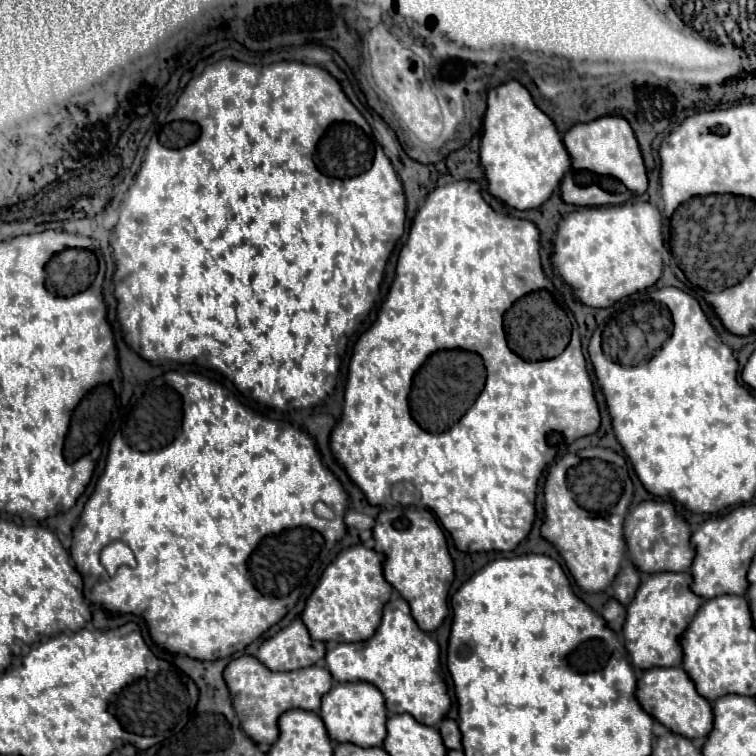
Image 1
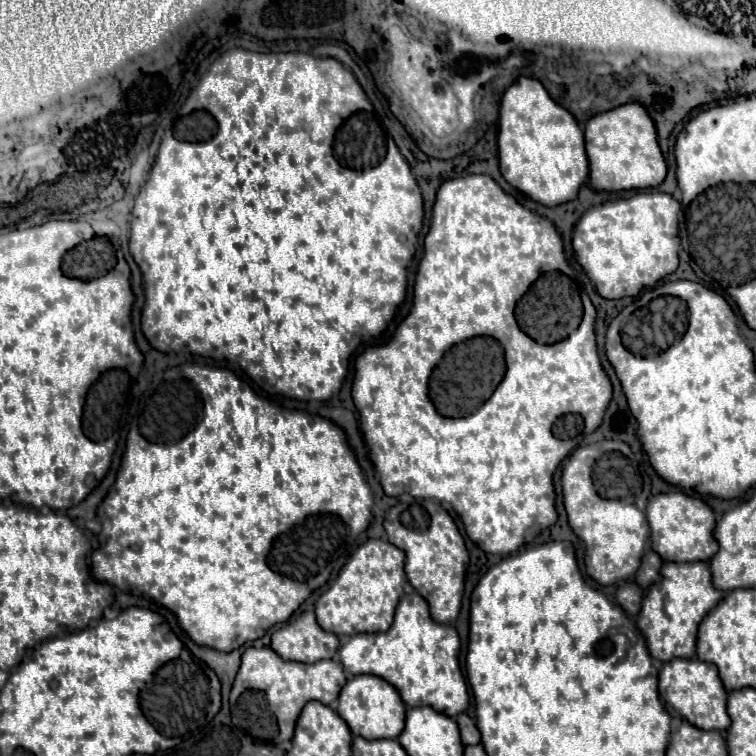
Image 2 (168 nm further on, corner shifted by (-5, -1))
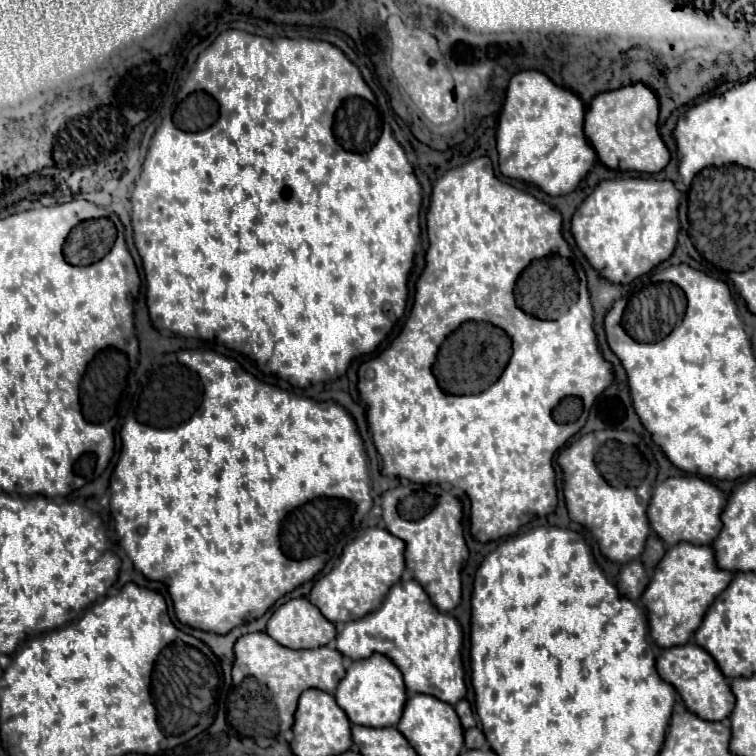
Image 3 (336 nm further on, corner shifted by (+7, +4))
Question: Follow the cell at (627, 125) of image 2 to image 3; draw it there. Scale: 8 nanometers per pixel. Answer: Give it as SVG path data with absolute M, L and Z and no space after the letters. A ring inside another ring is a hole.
M642 82L598 94L586 112L586 136L600 162L612 170L660 172L670 162L670 150L658 132L658 110L658 96Z

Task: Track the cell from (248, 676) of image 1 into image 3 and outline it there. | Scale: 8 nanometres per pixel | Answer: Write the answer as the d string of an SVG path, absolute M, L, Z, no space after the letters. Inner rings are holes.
M252 632L238 638L236 662L232 670L234 692L228 704L228 722L240 734L252 738L256 744L272 744L278 738L292 740L294 712L298 696L308 688L320 688L334 692L338 682L344 678L344 656L332 646L320 646L312 650L284 648L272 640L266 632Z

